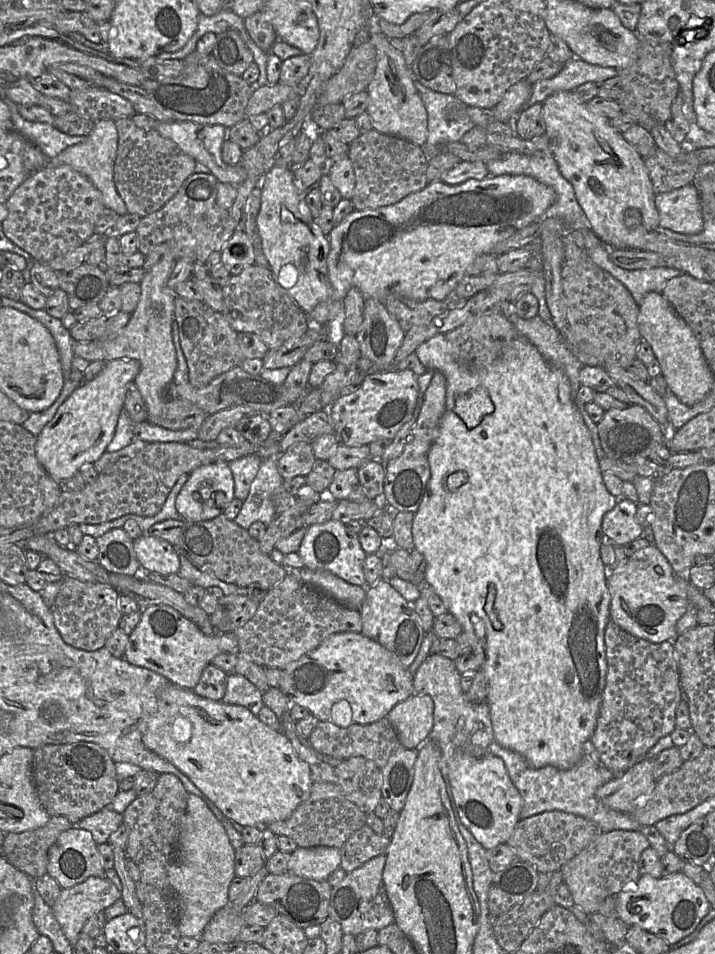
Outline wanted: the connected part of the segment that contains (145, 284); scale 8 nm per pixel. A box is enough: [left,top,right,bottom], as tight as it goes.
[74,244,177,416]

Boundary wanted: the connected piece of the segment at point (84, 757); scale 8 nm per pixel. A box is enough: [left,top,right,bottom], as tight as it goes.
[33,742,120,824]

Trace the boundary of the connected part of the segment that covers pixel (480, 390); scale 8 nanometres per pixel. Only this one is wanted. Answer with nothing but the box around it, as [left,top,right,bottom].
[454,385,494,428]

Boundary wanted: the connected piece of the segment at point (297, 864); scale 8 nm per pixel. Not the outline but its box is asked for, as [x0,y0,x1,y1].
[288,847,341,881]

